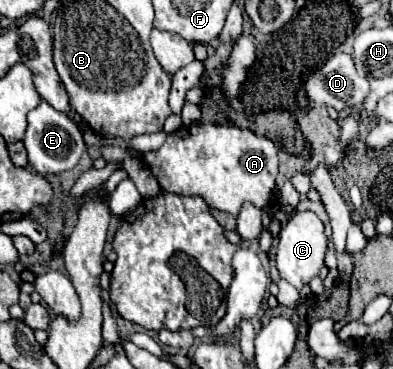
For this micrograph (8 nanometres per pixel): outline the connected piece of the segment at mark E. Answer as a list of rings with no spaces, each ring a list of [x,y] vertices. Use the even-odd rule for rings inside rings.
[[[42,100],[30,114],[28,114],[28,128],[24,136],[24,146],[28,152],[28,164],[40,174],[60,174],[66,170],[72,170],[80,156],[86,152],[86,144],[82,140],[82,134],[78,126],[72,122],[70,116],[54,110],[46,100]]]

